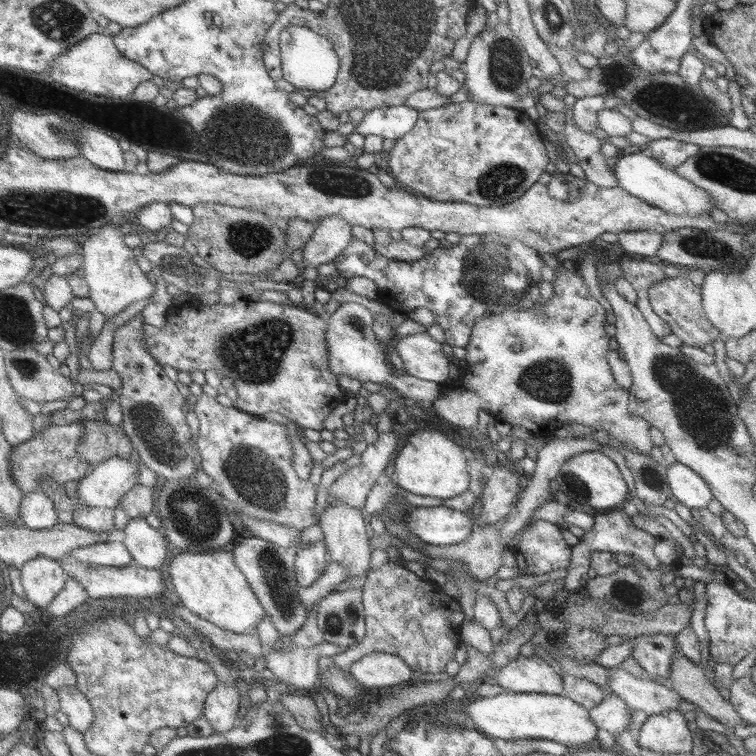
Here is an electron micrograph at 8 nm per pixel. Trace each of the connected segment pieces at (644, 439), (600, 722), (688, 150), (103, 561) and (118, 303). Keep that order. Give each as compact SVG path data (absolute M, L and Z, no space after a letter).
M562 264L558 268L554 268L554 270L556 272L556 280L553 284L554 295L548 303L543 304L540 300L534 309L528 309L527 311L515 310L514 312L510 312L509 310L505 310L504 312L495 312L492 316L483 316L474 323L474 326L471 328L471 338L469 339L469 343L465 346L467 355L463 361L465 372L462 380L460 380L462 386L452 386L452 392L446 392L442 398L438 398L438 400L434 402L434 411L436 411L436 414L440 416L442 420L446 420L446 422L454 426L461 426L470 433L477 428L477 415L479 410L486 411L495 421L511 424L512 426L522 426L522 428L527 428L530 432L546 439L552 438L554 432L565 425L580 424L590 427L593 432L606 430L608 431L608 437L612 439L612 441L620 443L620 445L624 445L624 447L628 447L628 449L632 449L632 451L636 451L636 453L644 455L644 457L651 457L652 448L655 446L652 444L649 434L650 424L646 422L644 418L634 416L634 414L628 412L629 390L624 390L624 388L620 388L620 386L616 384L610 370L607 359L609 336L606 335L606 331L604 331L604 325L607 322L605 317L607 312L604 307L590 295L581 275L578 275L575 271L571 272L564 269Z
M606 695L597 705L589 709L589 719L600 730L617 736L626 731L631 723L633 710L617 695Z
M664 138L651 141L647 145L646 153L654 157L658 162L670 169L676 169L680 163L686 162L688 158L694 156L699 151L697 144L686 144L679 140Z
M121 537L79 548L65 557L72 557L90 564L116 568L136 563L129 546L124 542L124 538Z
M113 222L105 226L98 234L83 239L85 263L85 282L90 290L90 297L97 310L105 315L106 321L128 310L134 302L154 296L156 283L148 278L138 264L138 250L130 248L126 242L127 234L120 230L121 222Z

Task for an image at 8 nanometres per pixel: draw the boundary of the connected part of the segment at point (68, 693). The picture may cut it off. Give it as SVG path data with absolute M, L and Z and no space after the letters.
M78 686L59 690L62 712L69 717L70 727L86 734L95 725L96 711L92 701Z

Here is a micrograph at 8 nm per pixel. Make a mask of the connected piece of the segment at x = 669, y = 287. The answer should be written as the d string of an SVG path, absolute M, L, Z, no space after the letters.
M688 276L668 277L653 284L649 290L649 301L653 311L668 323L671 333L676 334L685 345L702 349L705 344L721 338L704 314L701 288L694 285Z

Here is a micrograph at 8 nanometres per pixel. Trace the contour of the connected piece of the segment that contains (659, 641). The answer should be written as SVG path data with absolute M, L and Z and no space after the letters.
M666 635L632 636L622 642L634 639L634 647L629 658L633 658L644 668L644 677L652 680L661 680L663 684L669 684L672 659L676 653L677 643L675 639Z

